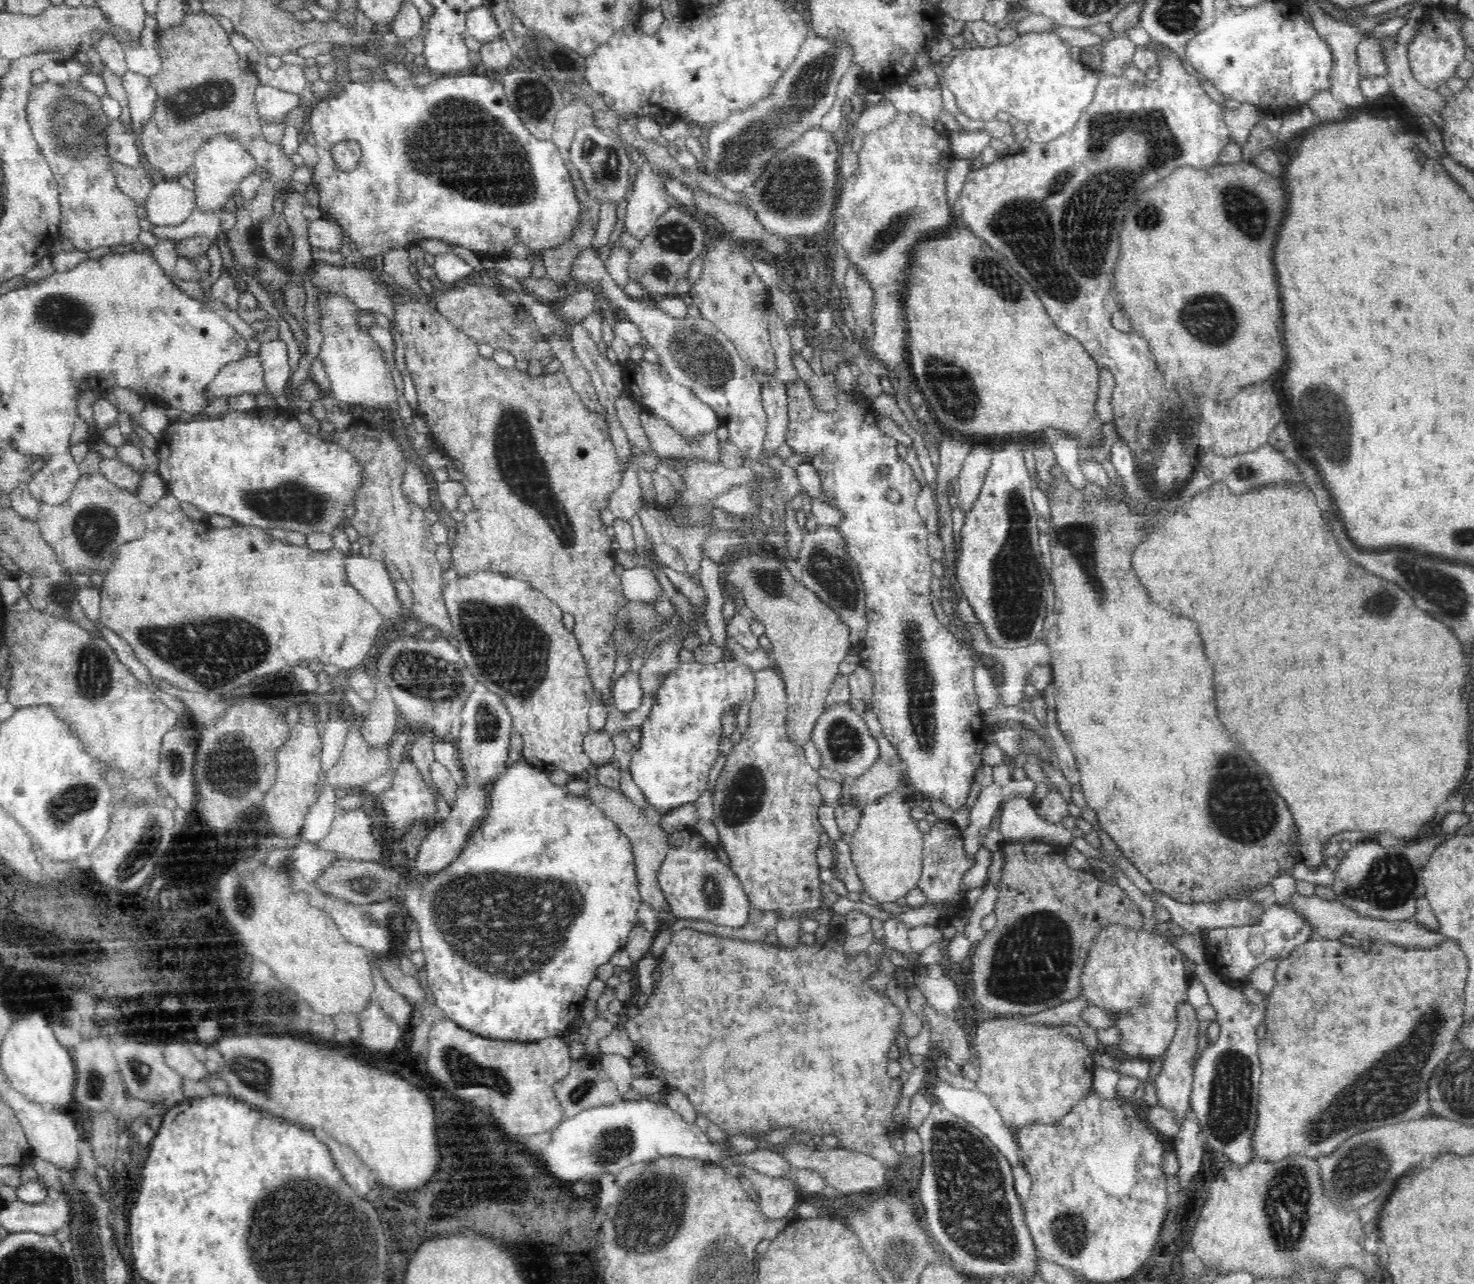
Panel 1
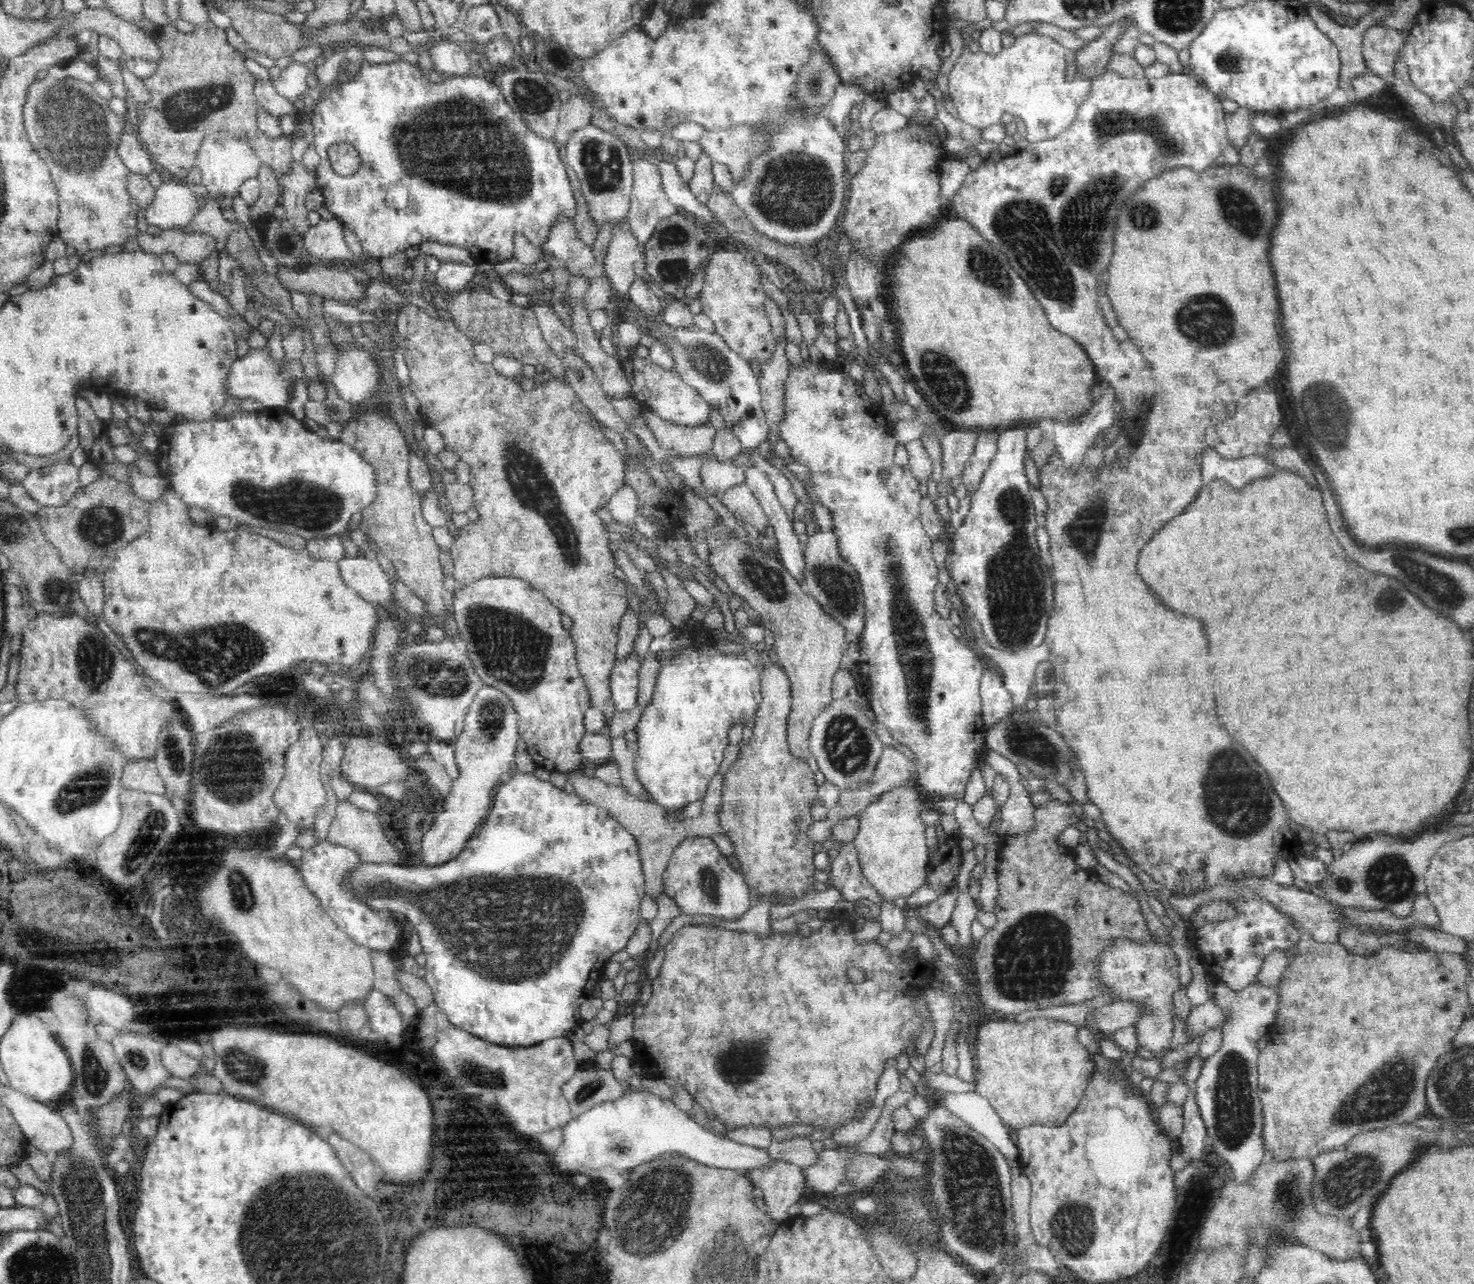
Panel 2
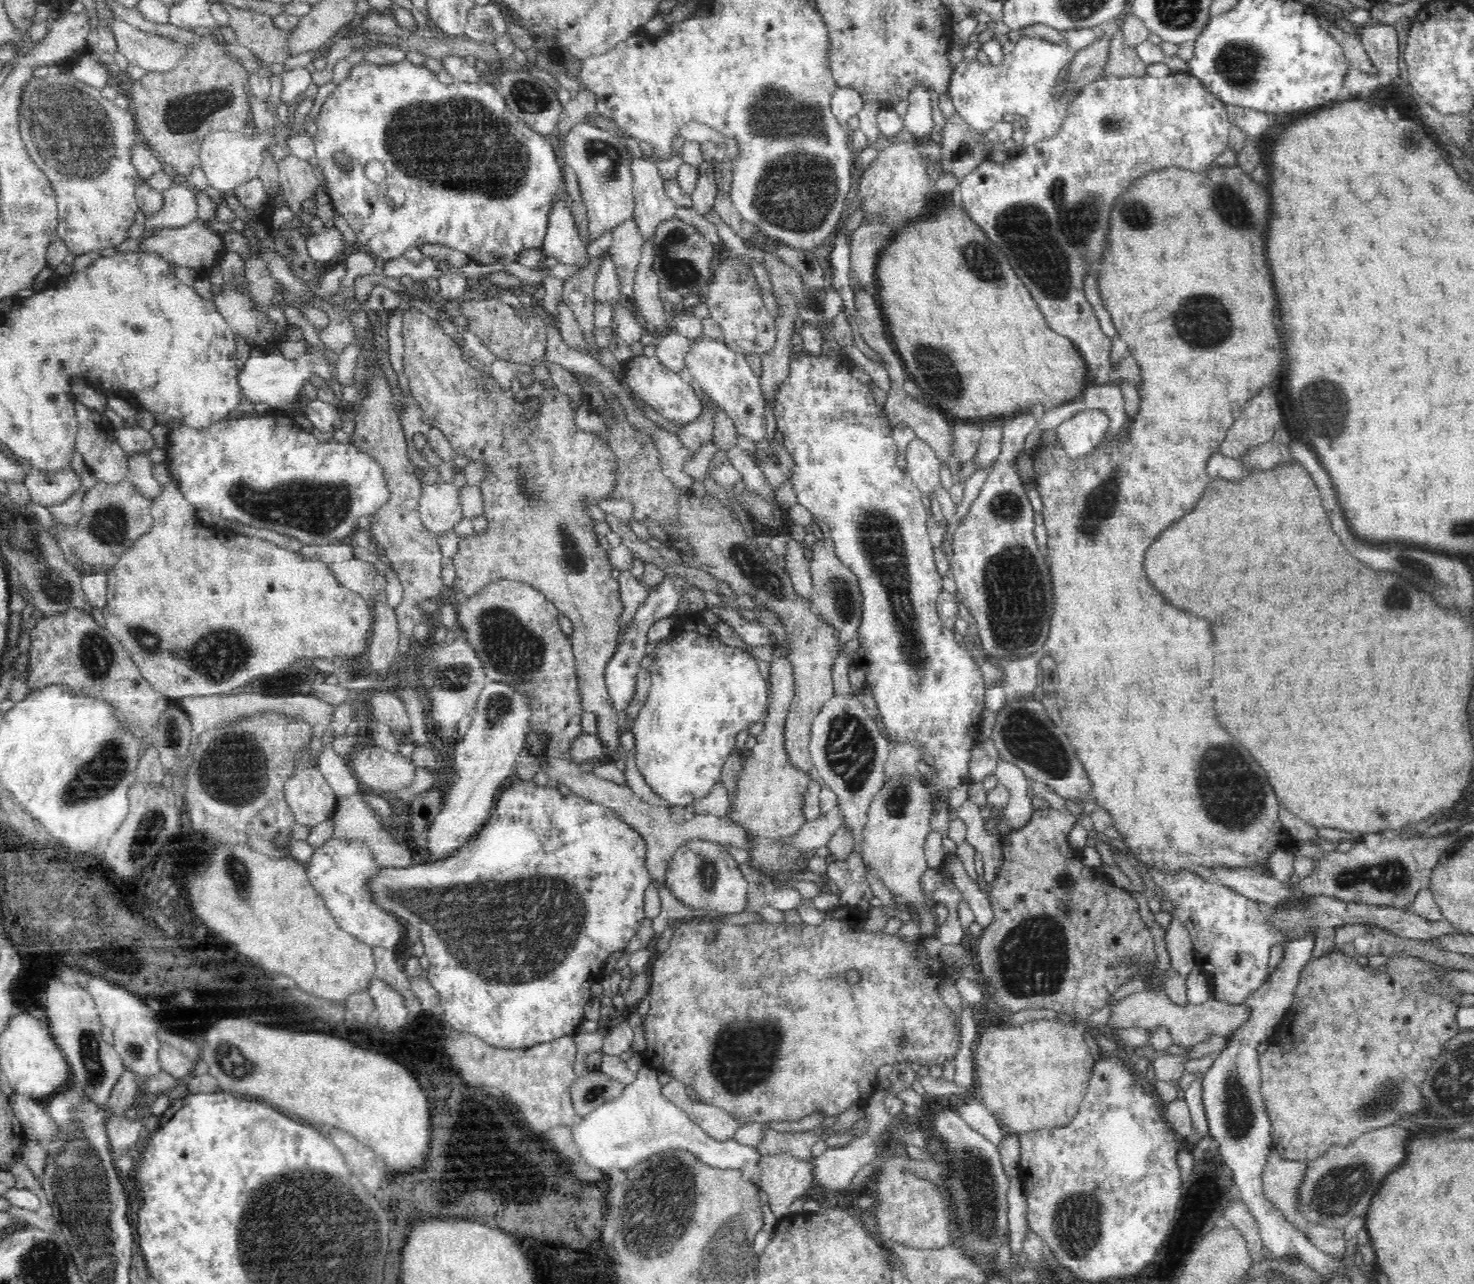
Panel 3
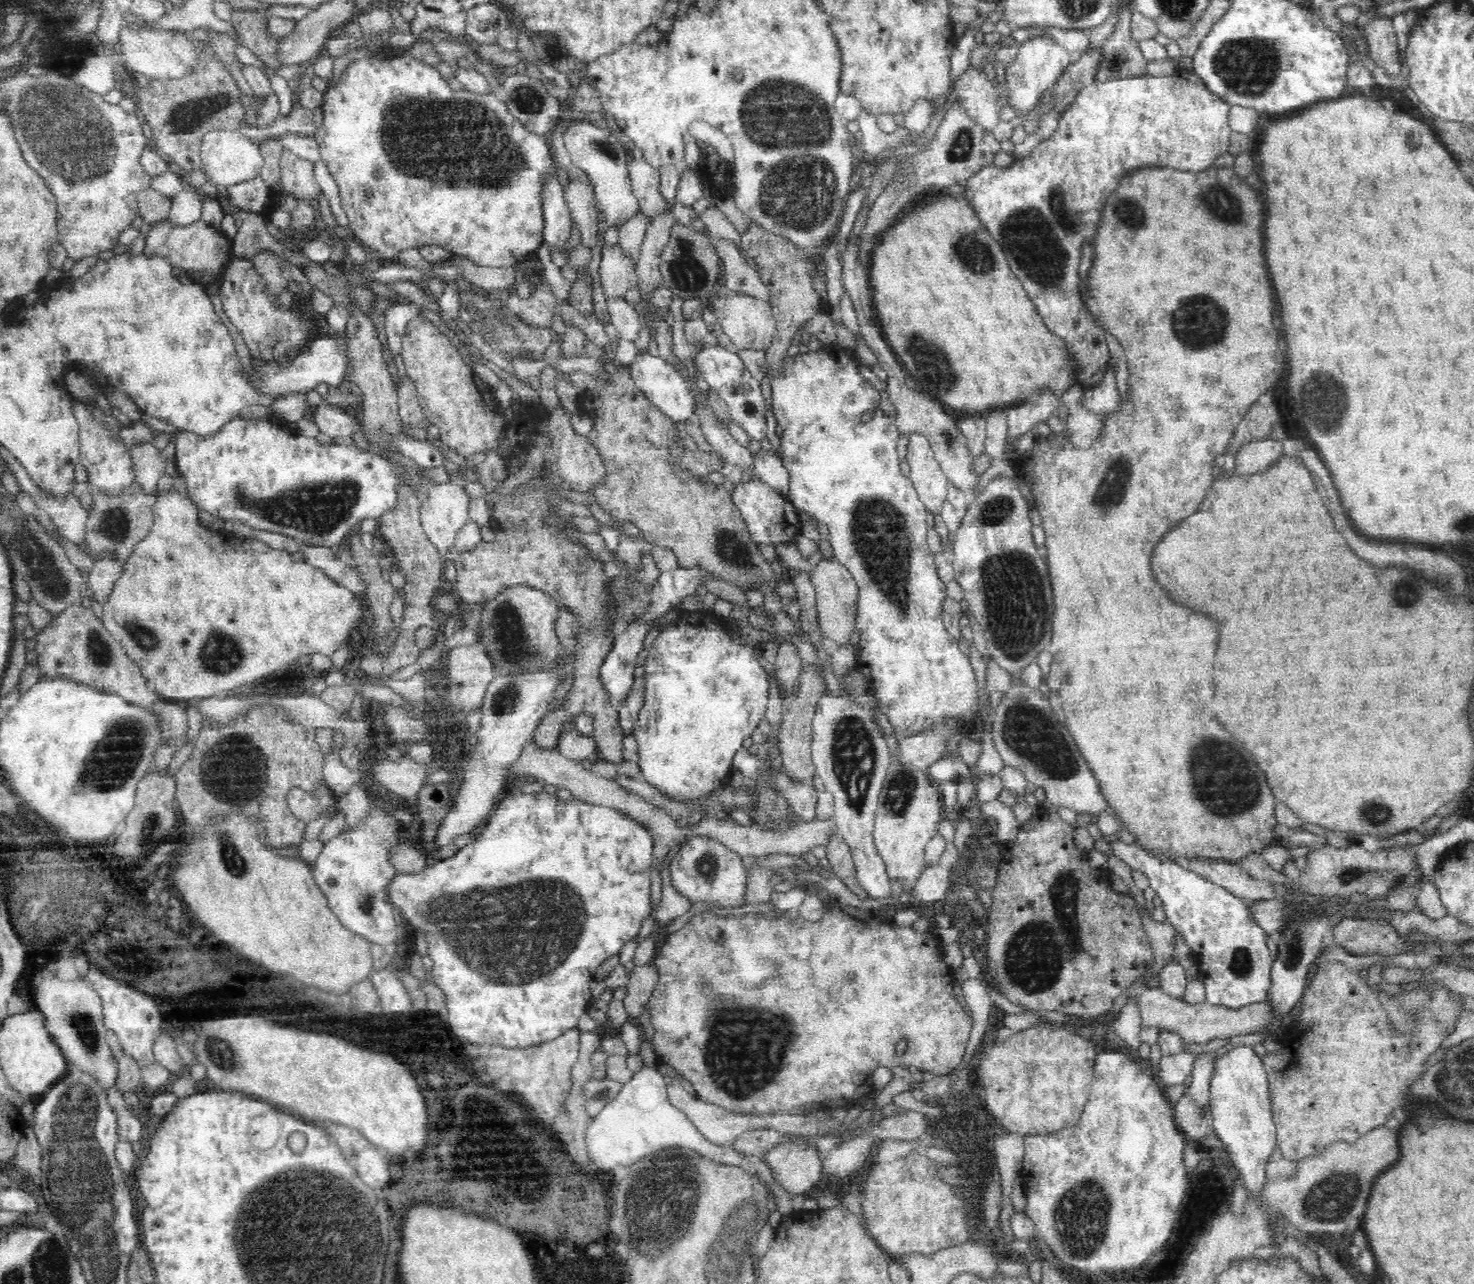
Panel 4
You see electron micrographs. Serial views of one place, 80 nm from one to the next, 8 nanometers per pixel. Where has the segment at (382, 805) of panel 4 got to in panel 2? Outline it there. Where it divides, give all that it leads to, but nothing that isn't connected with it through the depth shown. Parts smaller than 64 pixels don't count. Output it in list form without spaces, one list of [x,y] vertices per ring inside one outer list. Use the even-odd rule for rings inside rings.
[[[322,840],[312,848],[304,849],[302,858],[296,863],[296,869],[307,888],[319,898],[319,904],[325,913],[347,934],[350,941],[366,946],[371,951],[390,952],[397,943],[400,927],[396,926],[394,919],[380,918],[376,909],[362,904],[346,886],[343,886],[342,880],[347,872],[360,861],[353,850],[345,846],[333,846],[327,840]]]

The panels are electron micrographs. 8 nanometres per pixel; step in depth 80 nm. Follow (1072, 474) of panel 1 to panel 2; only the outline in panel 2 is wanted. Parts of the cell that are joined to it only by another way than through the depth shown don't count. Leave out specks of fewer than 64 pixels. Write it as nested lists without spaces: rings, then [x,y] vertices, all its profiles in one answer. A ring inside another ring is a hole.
[[[1100,380],[1103,395],[1078,422],[1055,422],[1055,447],[1064,465],[1072,474],[1081,467],[1084,454],[1096,442],[1100,434],[1114,424],[1114,391],[1106,380]]]

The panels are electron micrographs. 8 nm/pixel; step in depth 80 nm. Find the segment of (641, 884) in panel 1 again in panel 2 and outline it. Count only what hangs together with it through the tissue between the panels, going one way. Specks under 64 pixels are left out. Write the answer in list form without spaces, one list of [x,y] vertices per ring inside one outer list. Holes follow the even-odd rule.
[[[582,771],[566,772],[567,782],[575,788],[575,794],[585,802],[600,806],[614,819],[622,825],[622,828],[629,832],[638,845],[641,871],[644,877],[645,895],[650,896],[658,905],[657,916],[649,922],[652,927],[652,950],[656,951],[656,940],[665,931],[676,916],[679,910],[674,901],[665,896],[663,889],[663,870],[670,860],[671,852],[675,846],[687,836],[714,836],[714,834],[724,835],[723,828],[719,825],[716,813],[710,816],[699,815],[686,820],[672,820],[666,811],[653,801],[645,801],[630,794],[623,786],[608,785],[595,777],[587,777]]]

